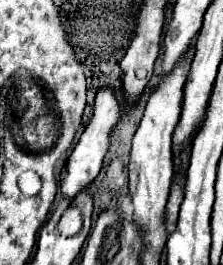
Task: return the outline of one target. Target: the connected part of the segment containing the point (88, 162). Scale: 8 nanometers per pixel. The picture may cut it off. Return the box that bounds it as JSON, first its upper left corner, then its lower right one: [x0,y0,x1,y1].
[60,85,124,199]

